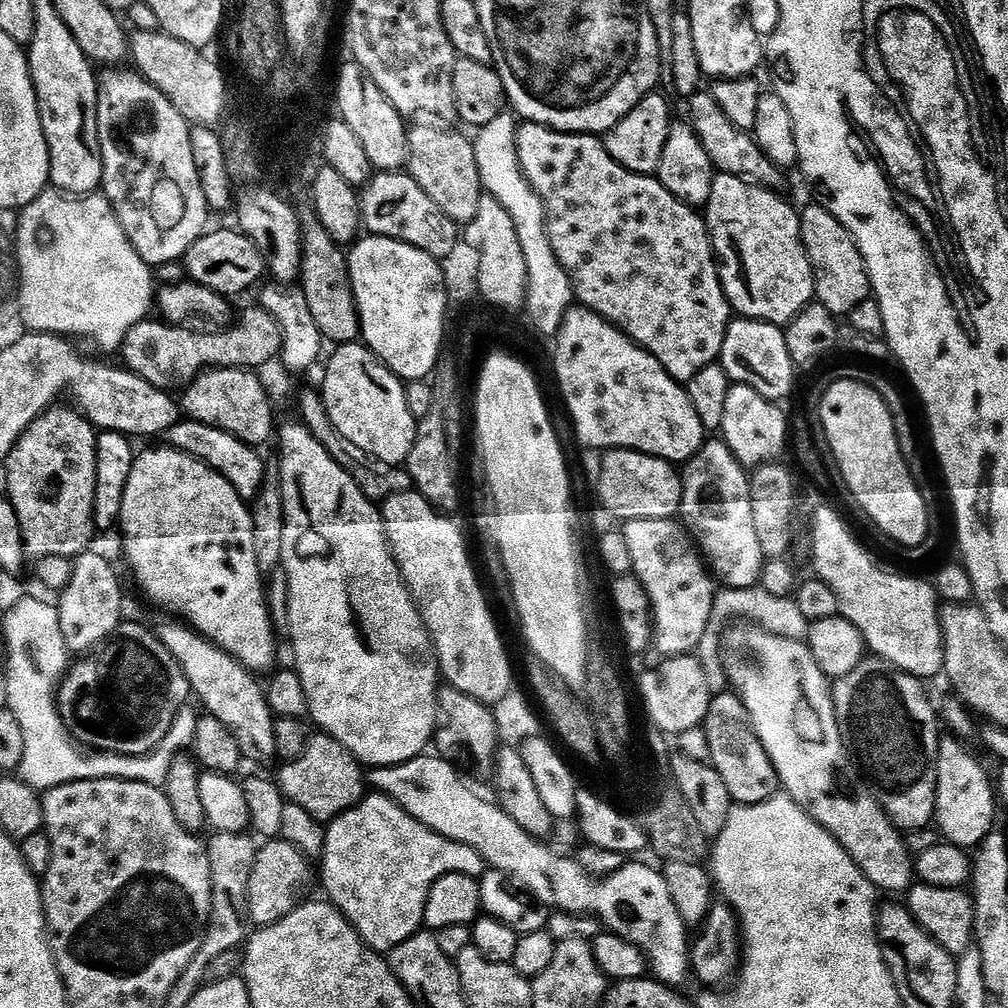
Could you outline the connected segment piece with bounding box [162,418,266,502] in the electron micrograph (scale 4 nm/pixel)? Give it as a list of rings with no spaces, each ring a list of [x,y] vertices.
[[[181,418],[163,433],[162,440],[167,447],[177,448],[180,452],[190,454],[213,468],[218,474],[222,474],[222,478],[226,478],[226,482],[234,486],[234,490],[245,502],[255,501],[260,495],[260,489],[264,486],[266,463],[264,464],[263,458],[256,453],[259,451],[253,445],[242,442],[234,434],[221,428],[206,426],[191,418]]]

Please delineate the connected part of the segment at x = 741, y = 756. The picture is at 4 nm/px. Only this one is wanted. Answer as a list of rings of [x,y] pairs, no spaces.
[[[731,691],[713,695],[712,704],[708,707],[708,719],[704,721],[702,727],[709,738],[712,760],[718,774],[722,776],[722,781],[726,784],[729,794],[736,804],[761,804],[763,800],[769,800],[778,792],[778,781],[776,771],[758,738],[758,734],[752,729],[752,721],[748,719],[748,710],[744,701]]]

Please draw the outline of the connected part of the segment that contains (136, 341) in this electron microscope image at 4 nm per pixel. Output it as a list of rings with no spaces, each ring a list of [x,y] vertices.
[[[261,306],[246,309],[240,321],[225,332],[193,330],[167,322],[152,323],[136,324],[128,331],[122,345],[123,363],[128,371],[165,390],[179,389],[195,380],[201,372],[213,368],[260,370],[263,364],[281,355],[283,346],[283,332],[278,322]]]

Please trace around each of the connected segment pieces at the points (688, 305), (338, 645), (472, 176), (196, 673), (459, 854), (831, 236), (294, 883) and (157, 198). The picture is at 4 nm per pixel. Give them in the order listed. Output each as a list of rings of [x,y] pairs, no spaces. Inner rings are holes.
[[[521,123],[516,129],[516,153],[520,169],[530,182],[532,189],[544,204],[544,213],[548,223],[548,237],[550,246],[558,258],[558,262],[568,272],[572,279],[572,290],[575,299],[591,312],[597,312],[616,328],[621,328],[639,348],[645,348],[673,378],[687,382],[702,370],[702,366],[710,366],[720,359],[720,351],[728,333],[728,326],[734,319],[732,307],[724,293],[720,281],[720,269],[716,253],[712,250],[712,239],[708,237],[708,226],[705,217],[697,209],[683,204],[655,175],[643,176],[631,172],[621,166],[606,150],[603,139],[596,134],[581,134],[578,132],[555,132],[552,128],[545,128],[542,124]]]
[[[303,422],[296,424],[281,423],[278,428],[278,440],[280,436],[280,461],[278,467],[280,469],[280,493],[284,499],[284,533],[282,534],[282,576],[288,579],[288,632],[292,635],[292,656],[296,659],[294,671],[302,678],[302,690],[306,690],[306,702],[308,703],[308,716],[311,723],[315,725],[321,733],[333,736],[338,742],[342,742],[342,746],[346,746],[346,750],[350,750],[361,765],[367,766],[369,769],[385,768],[386,766],[395,766],[407,760],[412,760],[416,756],[425,755],[424,748],[433,743],[436,735],[438,721],[441,719],[442,711],[440,704],[440,694],[442,691],[442,673],[440,670],[440,657],[436,655],[436,645],[432,643],[432,633],[429,625],[424,619],[424,615],[420,613],[420,608],[416,605],[416,600],[412,597],[412,593],[408,591],[406,582],[402,578],[400,568],[396,565],[396,559],[392,553],[392,547],[388,544],[388,535],[386,534],[386,526],[384,525],[384,517],[381,509],[377,507],[373,501],[366,498],[366,494],[362,494],[362,490],[358,486],[358,482],[349,474],[347,467],[335,455],[332,456],[324,449],[325,441],[321,437],[316,436],[308,429]]]
[[[414,126],[408,133],[406,170],[451,220],[461,226],[473,220],[484,191],[478,174],[475,145],[469,139],[434,126]]]
[[[168,618],[165,624],[155,626],[154,632],[161,643],[164,644],[166,650],[177,660],[178,666],[181,667],[182,673],[189,680],[191,695],[197,700],[200,699],[204,703],[203,711],[209,716],[218,718],[218,722],[222,722],[222,726],[226,726],[230,730],[230,734],[234,734],[234,738],[238,738],[238,746],[242,750],[245,761],[251,760],[273,760],[277,759],[276,739],[274,738],[274,726],[276,720],[273,717],[270,706],[268,705],[268,693],[263,683],[259,684],[254,677],[251,676],[249,669],[241,664],[239,660],[235,660],[230,653],[222,650],[219,646],[212,643],[211,640],[201,636],[194,629],[189,628],[187,624],[176,618]]]
[[[368,794],[360,803],[327,825],[324,834],[324,854],[318,860],[318,880],[324,883],[323,895],[352,923],[356,933],[375,952],[387,954],[402,942],[406,942],[406,938],[421,931],[426,900],[430,898],[430,890],[434,882],[438,882],[438,878],[451,872],[471,872],[471,875],[477,878],[484,875],[486,865],[483,857],[473,855],[472,868],[469,868],[468,865],[464,865],[467,856],[470,856],[467,845],[448,840],[434,830],[422,826],[389,796]]]
[[[819,202],[808,204],[799,209],[800,233],[806,254],[810,258],[810,266],[816,283],[815,299],[826,310],[830,310],[838,318],[844,318],[847,312],[863,306],[872,296],[872,283],[866,270],[866,262],[846,226],[830,214]]]
[[[272,838],[267,842],[259,845],[256,853],[256,861],[250,873],[248,886],[248,909],[247,915],[252,918],[253,925],[263,926],[265,924],[273,924],[282,918],[286,918],[286,914],[290,914],[299,904],[309,895],[308,883],[314,880],[314,868],[310,865],[309,857],[303,856],[293,844],[286,842],[283,838]]]
[[[108,66],[98,76],[96,121],[102,154],[102,194],[110,202],[126,238],[150,266],[172,264],[189,255],[192,247],[209,231],[210,209],[199,180],[191,149],[190,121],[150,81],[128,66]]]

